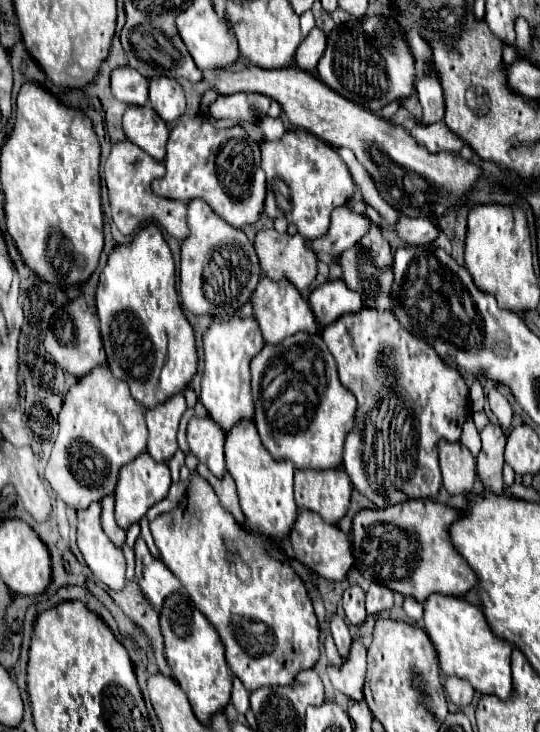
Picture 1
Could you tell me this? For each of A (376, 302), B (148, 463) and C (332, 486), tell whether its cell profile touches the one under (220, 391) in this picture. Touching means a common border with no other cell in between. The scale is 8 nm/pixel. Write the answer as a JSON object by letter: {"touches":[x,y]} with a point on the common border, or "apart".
{"A":"apart","B":"apart","C":"apart"}

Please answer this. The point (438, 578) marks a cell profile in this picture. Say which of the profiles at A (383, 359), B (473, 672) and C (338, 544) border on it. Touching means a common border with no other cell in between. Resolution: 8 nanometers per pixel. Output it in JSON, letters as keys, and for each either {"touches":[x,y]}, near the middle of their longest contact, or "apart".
{"A":{"touches":[403,501]},"B":{"touches":[441,593]},"C":{"touches":[351,550]}}

